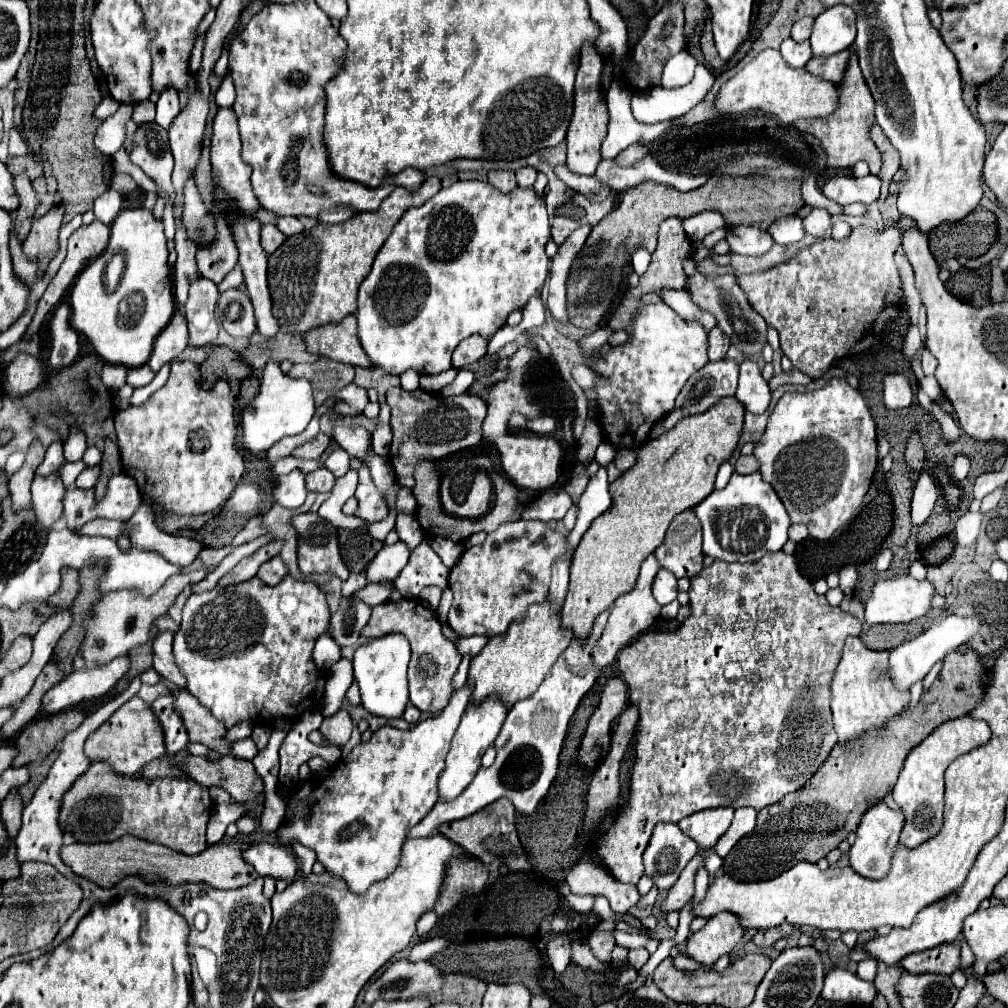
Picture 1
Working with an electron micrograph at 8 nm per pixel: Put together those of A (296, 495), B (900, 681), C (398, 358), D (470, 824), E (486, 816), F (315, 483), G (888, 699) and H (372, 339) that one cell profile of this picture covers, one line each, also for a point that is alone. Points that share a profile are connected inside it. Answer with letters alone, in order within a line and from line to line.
A
B
C H
D E
F
G

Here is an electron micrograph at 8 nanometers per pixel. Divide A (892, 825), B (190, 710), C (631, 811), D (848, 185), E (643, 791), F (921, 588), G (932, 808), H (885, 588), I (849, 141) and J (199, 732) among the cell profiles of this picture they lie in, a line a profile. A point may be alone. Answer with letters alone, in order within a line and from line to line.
A
B J
C E
D
F H
G
I

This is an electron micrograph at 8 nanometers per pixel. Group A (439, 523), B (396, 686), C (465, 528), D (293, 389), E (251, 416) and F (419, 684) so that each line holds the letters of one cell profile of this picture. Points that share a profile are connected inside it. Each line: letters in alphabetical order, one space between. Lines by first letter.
A C
B
D E
F

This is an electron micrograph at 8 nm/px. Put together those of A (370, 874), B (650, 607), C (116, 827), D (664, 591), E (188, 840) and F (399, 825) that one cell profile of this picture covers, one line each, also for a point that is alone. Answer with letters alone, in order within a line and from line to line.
A F
B
C E
D

